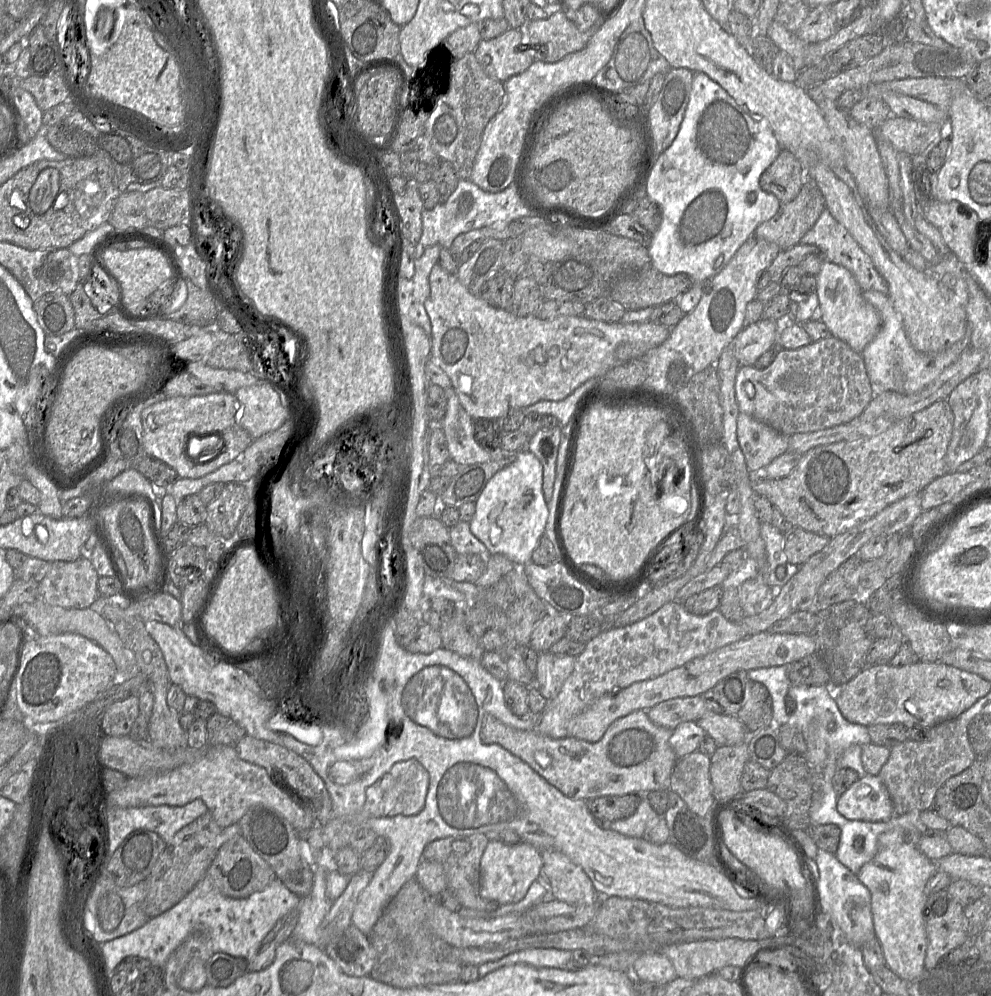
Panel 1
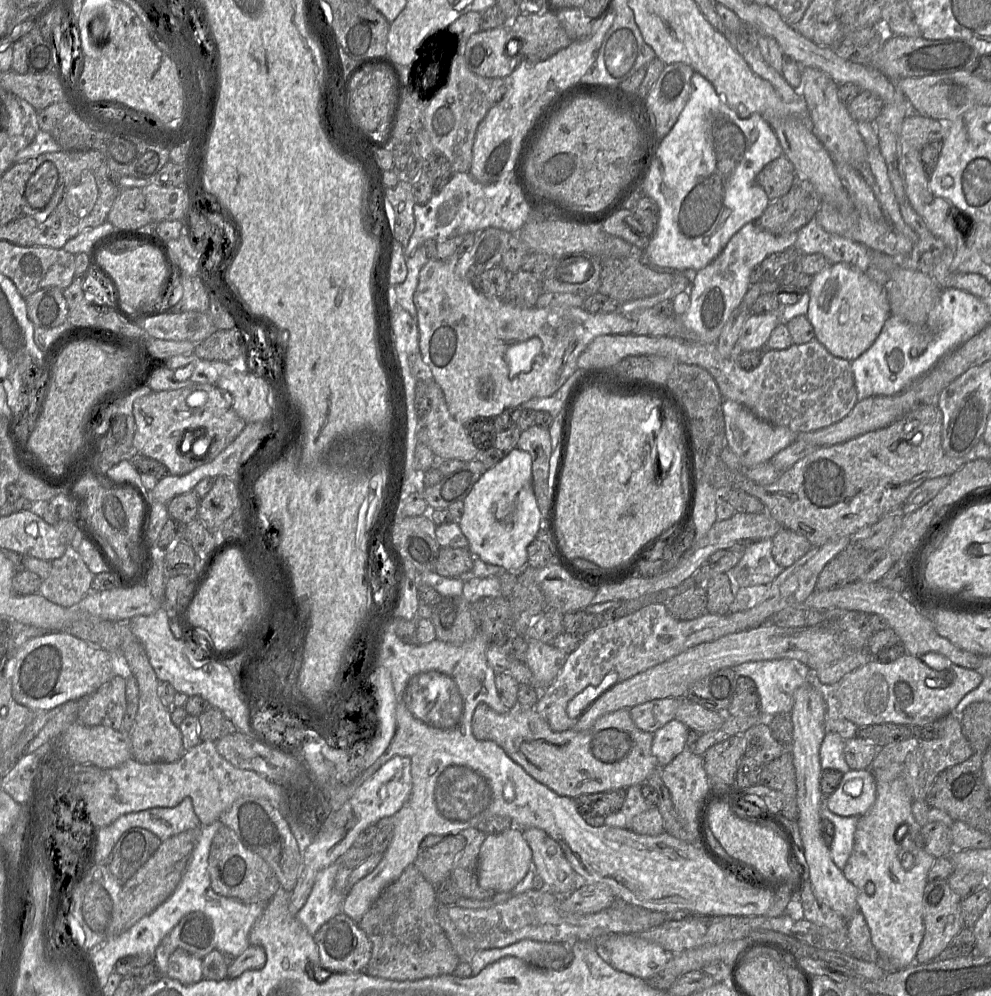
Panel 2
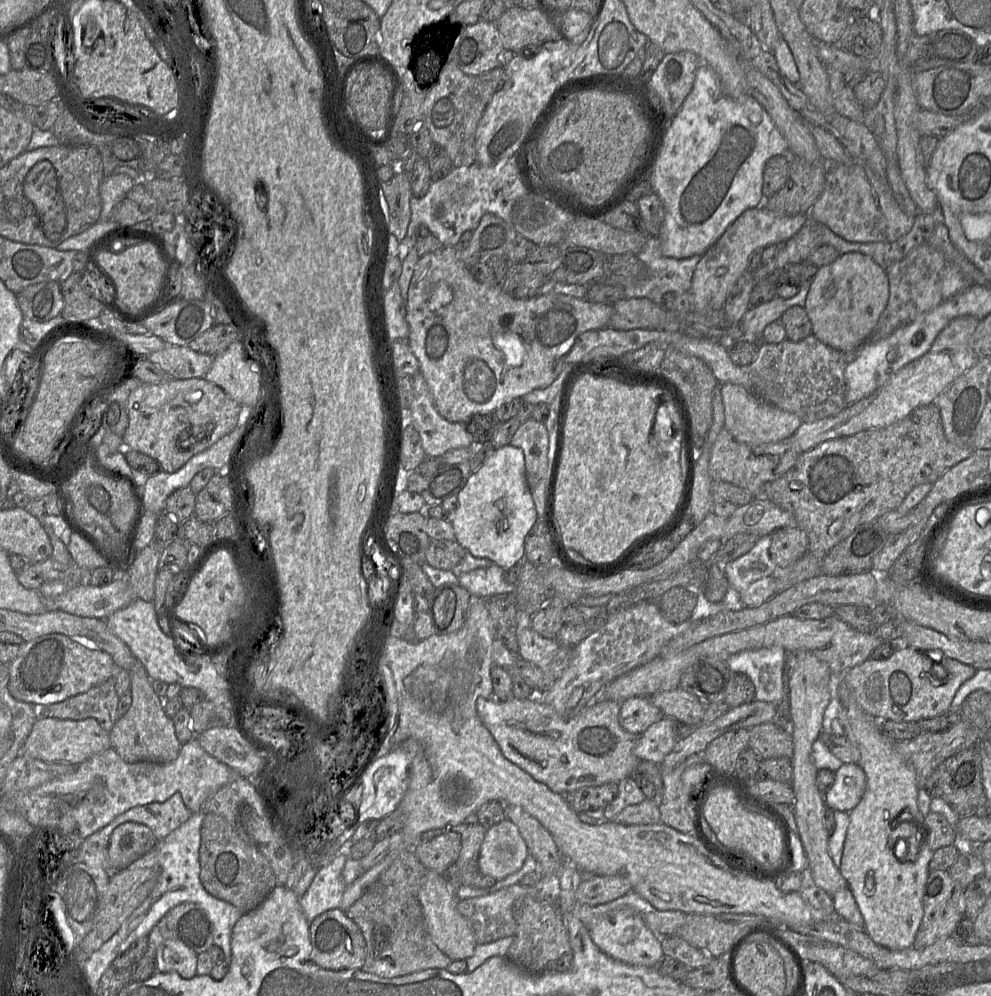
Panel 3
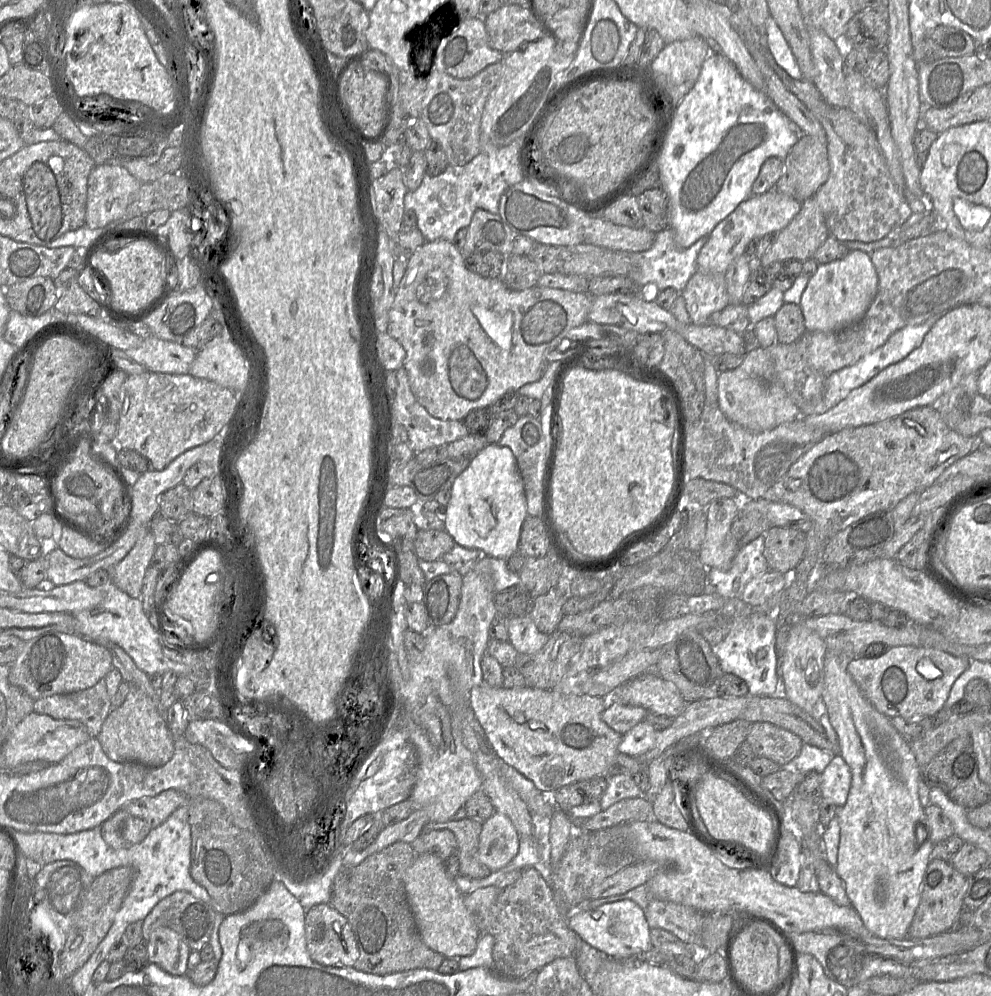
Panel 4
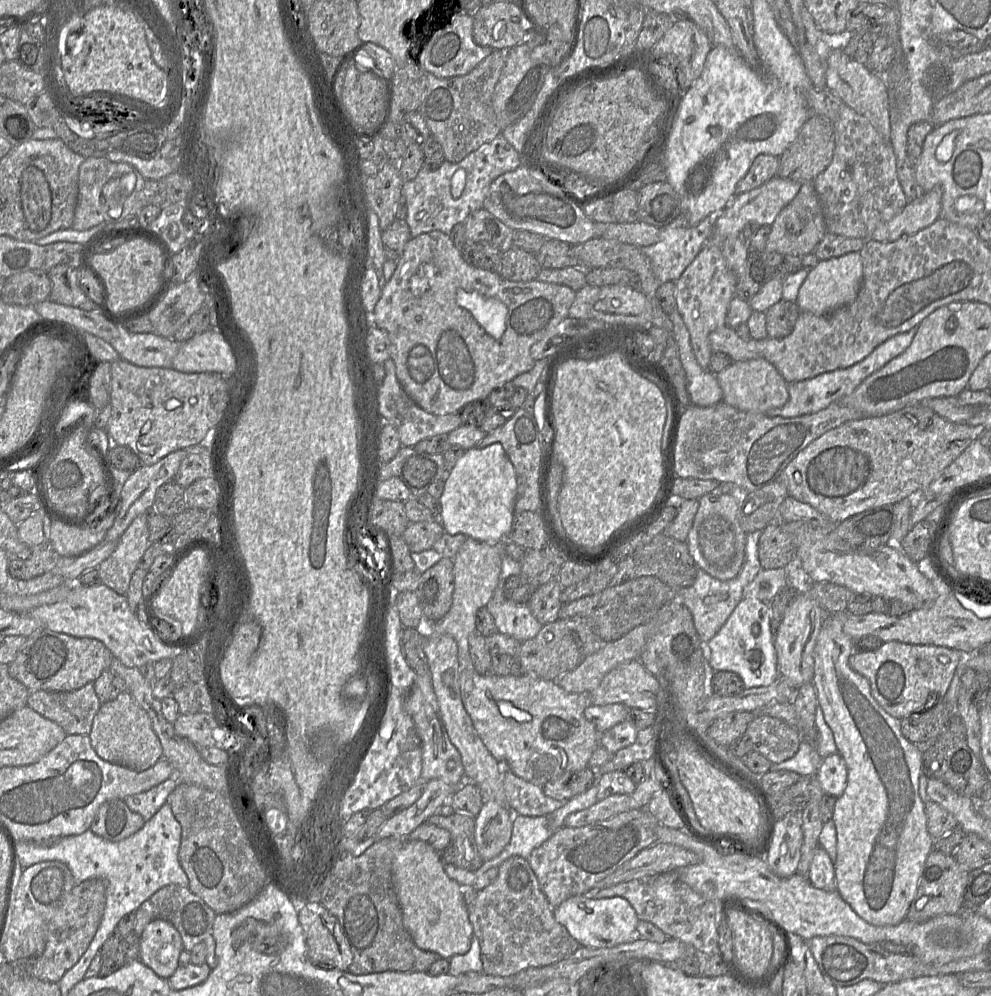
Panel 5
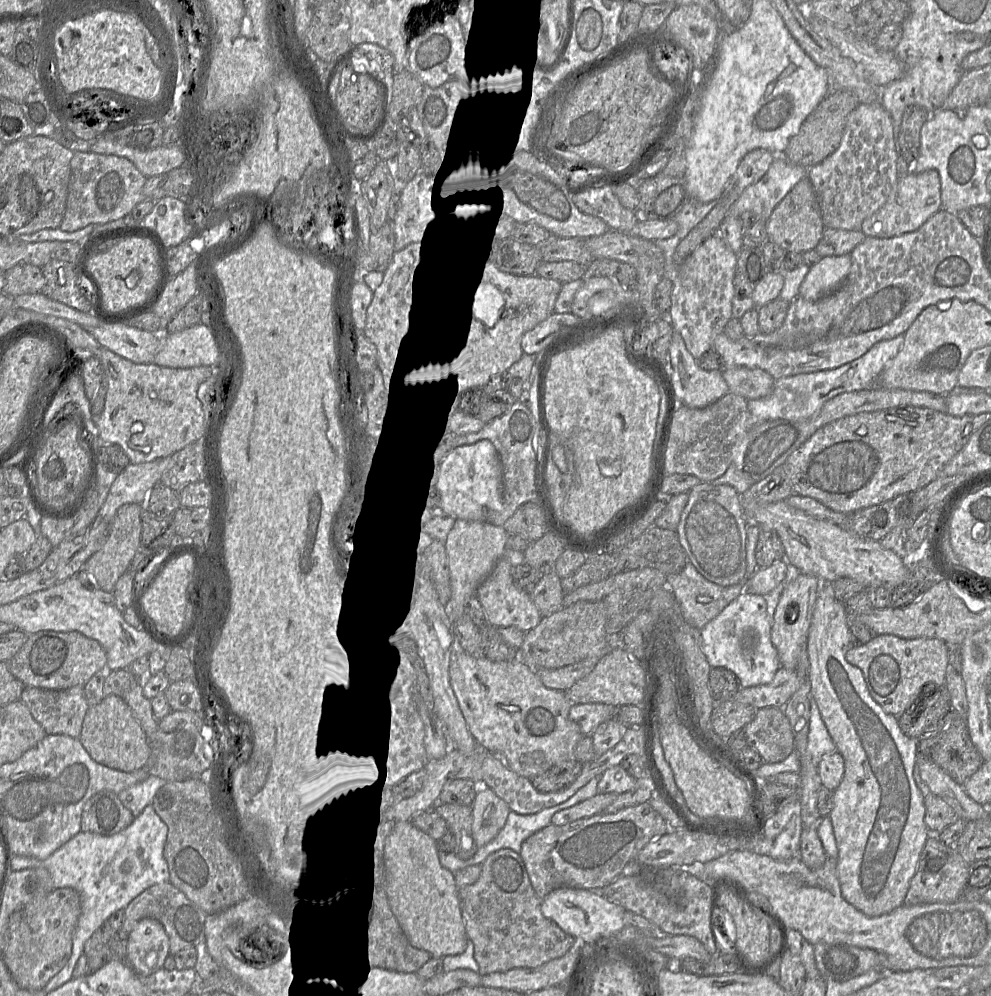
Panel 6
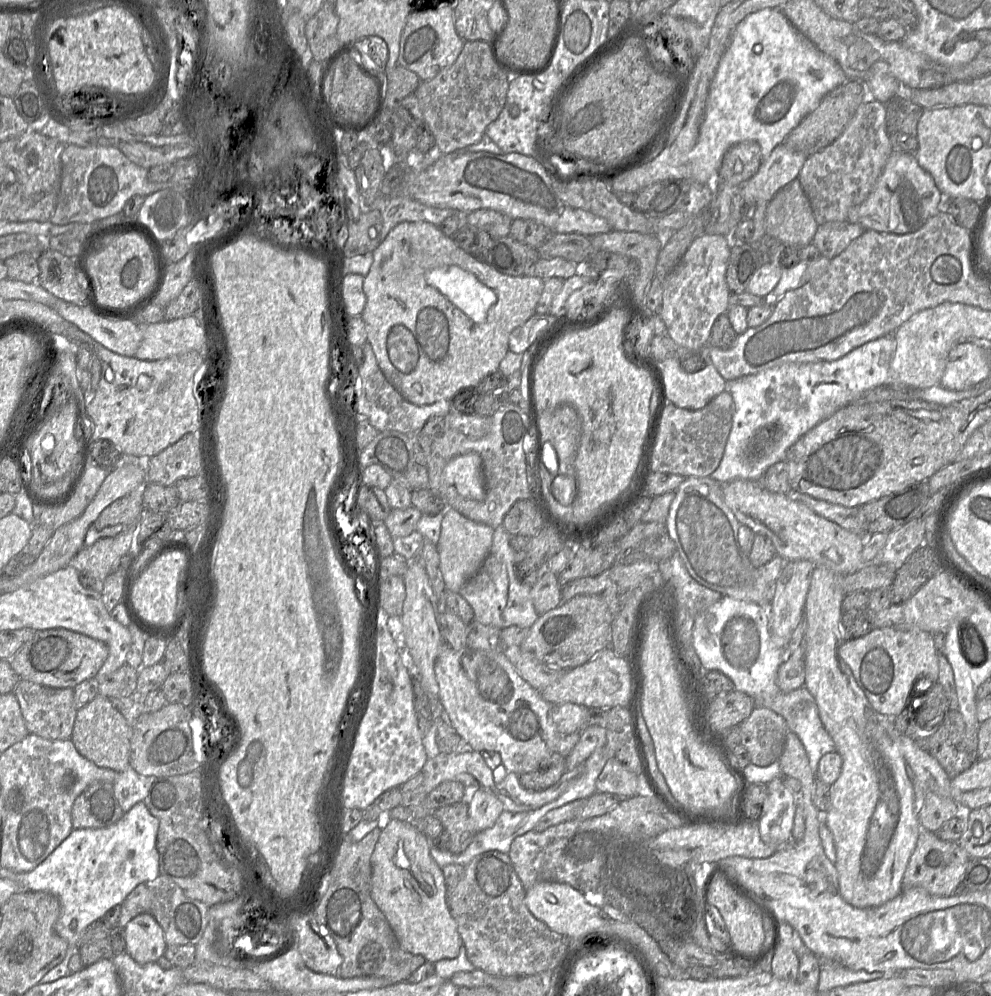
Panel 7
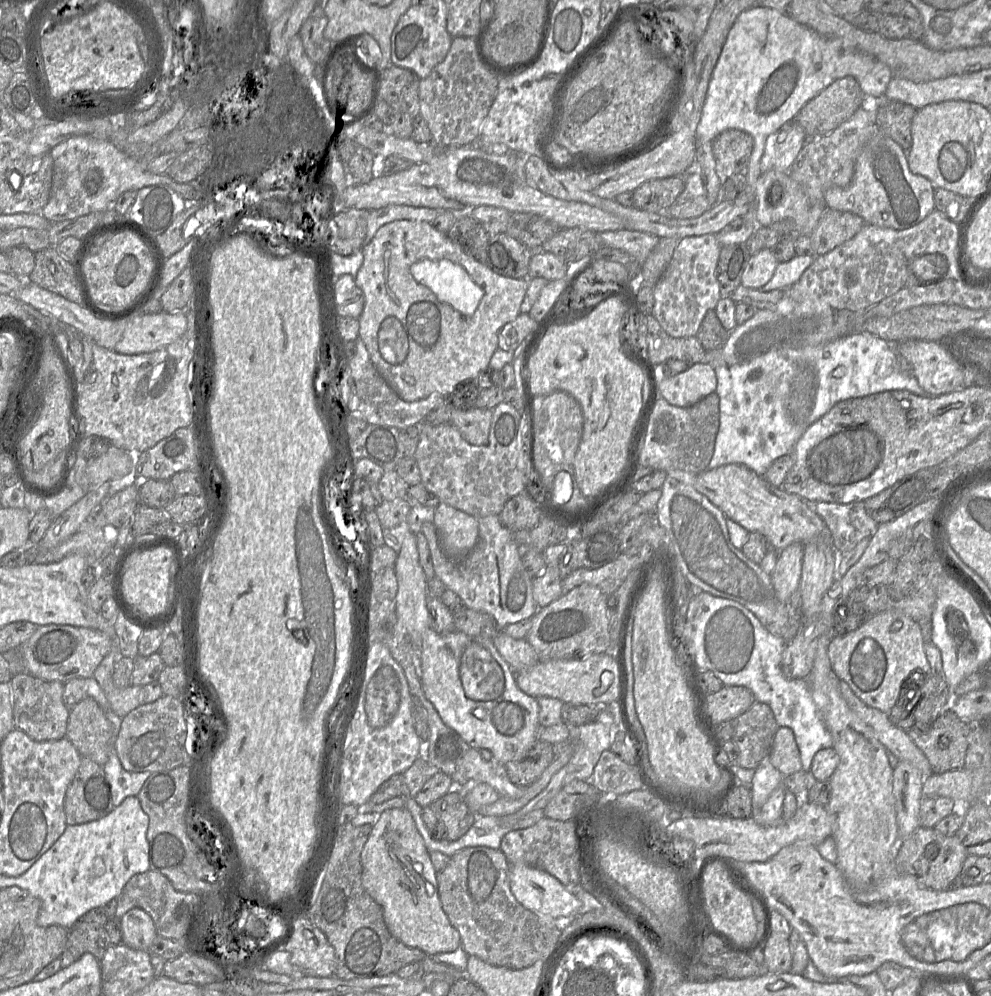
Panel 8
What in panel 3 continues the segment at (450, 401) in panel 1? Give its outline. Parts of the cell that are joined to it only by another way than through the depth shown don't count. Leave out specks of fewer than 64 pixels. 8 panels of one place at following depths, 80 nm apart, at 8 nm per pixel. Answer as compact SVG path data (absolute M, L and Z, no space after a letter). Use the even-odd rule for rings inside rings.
M420 371L410 378L413 387L413 401L409 405L410 422L420 435L427 457L441 457L449 449L473 445L473 437L465 423L450 422L439 414Z

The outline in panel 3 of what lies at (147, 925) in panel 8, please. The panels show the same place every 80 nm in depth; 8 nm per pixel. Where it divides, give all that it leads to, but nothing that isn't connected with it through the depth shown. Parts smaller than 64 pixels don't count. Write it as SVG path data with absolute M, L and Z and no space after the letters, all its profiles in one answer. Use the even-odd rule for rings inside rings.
M166 940L156 950L156 972L177 973L184 979L197 975L198 955L182 941Z

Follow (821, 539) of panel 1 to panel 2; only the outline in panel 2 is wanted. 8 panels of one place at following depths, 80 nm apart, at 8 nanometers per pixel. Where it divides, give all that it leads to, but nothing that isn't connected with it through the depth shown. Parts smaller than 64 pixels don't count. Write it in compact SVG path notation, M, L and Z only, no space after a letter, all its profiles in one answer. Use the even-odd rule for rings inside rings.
M782 528L771 540L772 556L784 569L812 549L811 543L805 536L787 528Z

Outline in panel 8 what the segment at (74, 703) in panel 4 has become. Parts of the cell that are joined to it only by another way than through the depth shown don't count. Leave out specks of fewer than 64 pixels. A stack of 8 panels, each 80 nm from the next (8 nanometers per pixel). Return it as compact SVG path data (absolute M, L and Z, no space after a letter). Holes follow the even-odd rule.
M25 672L13 675L9 684L15 729L21 730L35 741L59 740L65 737L70 709L63 702L62 682L42 680Z

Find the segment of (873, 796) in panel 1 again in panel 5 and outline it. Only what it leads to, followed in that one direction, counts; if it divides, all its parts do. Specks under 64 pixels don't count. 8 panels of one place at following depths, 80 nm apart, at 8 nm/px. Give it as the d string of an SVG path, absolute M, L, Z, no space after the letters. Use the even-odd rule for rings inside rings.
M834 753L823 758L816 778L824 793L840 797L847 785L847 767L842 756Z

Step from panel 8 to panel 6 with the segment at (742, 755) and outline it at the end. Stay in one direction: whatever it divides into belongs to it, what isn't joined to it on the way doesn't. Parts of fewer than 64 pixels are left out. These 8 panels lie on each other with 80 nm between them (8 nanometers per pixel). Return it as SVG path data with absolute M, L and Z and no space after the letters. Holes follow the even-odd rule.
M781 708L758 709L743 731L747 745L759 753L763 763L781 762L795 748L789 719Z

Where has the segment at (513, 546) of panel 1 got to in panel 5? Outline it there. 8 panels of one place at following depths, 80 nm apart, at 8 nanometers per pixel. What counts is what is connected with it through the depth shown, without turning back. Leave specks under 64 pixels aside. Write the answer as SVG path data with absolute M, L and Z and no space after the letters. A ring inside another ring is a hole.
M500 443L465 449L449 473L439 499L439 521L446 533L462 534L485 543L507 541L515 520L517 478L514 466Z

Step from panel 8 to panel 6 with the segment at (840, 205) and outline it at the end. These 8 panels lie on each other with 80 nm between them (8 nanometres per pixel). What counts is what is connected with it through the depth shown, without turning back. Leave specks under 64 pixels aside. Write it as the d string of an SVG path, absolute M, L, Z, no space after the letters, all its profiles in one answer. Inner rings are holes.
M935 170L920 173L908 173L899 176L894 191L885 204L871 216L866 218L860 231L866 237L891 238L919 229L933 214L942 208L940 178Z

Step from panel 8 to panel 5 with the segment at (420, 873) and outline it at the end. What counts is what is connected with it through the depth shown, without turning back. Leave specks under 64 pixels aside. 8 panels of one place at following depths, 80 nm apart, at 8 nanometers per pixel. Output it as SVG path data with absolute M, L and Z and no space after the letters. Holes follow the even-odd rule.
M405 840L393 858L392 882L403 925L418 948L444 959L468 952L473 926L468 916L466 890L445 873L440 853L424 841Z

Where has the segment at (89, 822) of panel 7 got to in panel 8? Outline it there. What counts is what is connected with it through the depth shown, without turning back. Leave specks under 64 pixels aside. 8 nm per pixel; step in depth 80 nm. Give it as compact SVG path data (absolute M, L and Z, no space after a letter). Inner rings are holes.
M82 757L78 771L65 794L67 825L99 820L115 807L103 767L87 757Z

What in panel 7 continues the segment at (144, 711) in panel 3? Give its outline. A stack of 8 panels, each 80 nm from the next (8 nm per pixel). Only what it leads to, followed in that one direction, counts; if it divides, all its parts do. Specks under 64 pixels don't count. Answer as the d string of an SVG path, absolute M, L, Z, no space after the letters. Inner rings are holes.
M98 694L91 702L78 709L71 741L77 751L98 767L116 772L124 771L129 765L132 727L126 718L106 696Z

